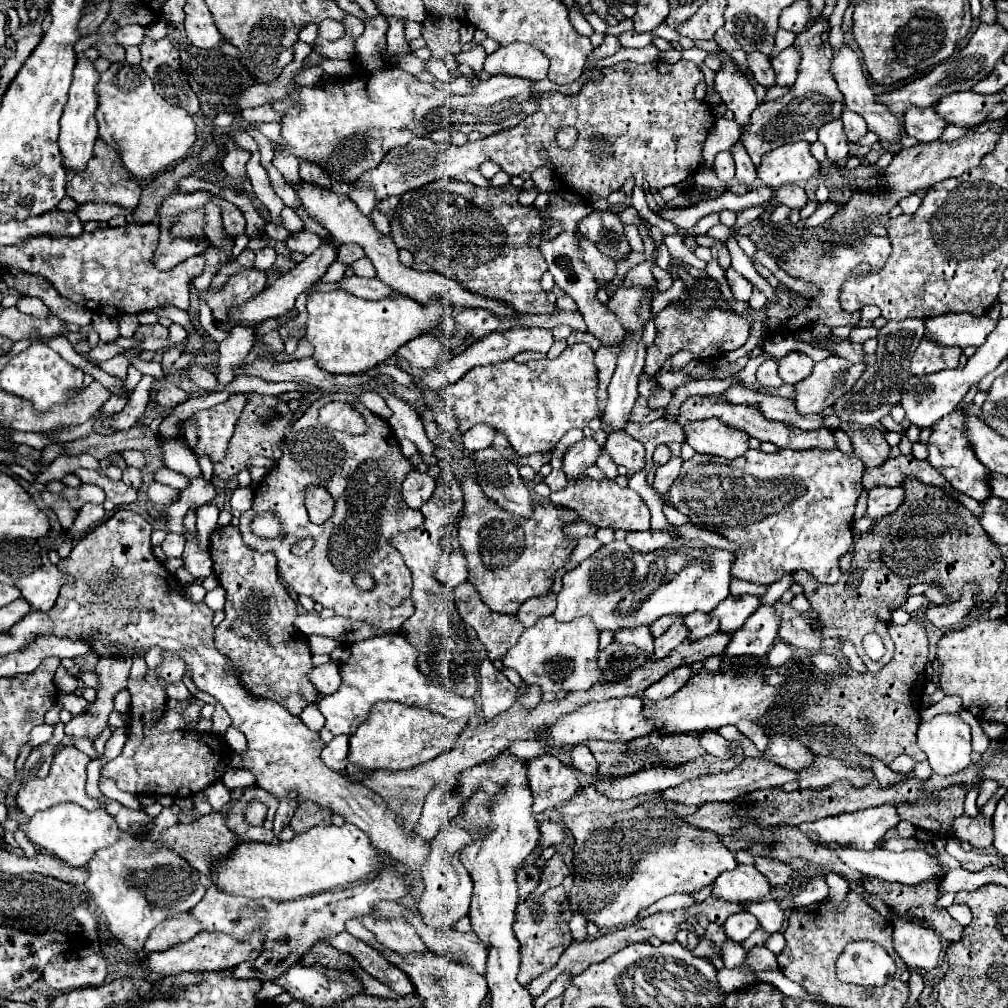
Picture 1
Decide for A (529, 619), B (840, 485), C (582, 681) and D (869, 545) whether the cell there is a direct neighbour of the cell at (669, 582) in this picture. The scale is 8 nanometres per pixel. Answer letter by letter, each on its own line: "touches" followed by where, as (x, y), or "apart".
A: touches (556, 604)
B: touches (731, 570)
C: touches (577, 618)
D: apart

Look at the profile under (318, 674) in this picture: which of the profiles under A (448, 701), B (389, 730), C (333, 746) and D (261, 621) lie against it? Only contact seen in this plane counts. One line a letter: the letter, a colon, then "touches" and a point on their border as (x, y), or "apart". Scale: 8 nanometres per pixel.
A: touches (339, 686)
B: apart
C: apart
D: touches (312, 683)

